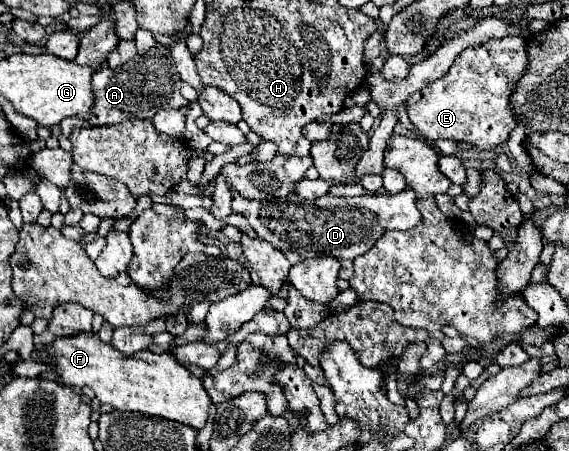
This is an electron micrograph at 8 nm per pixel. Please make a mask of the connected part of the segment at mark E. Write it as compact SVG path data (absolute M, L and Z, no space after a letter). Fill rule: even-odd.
M504 37L492 39L478 47L464 49L448 73L428 83L420 93L422 99L408 107L412 125L430 141L450 139L456 143L472 143L480 149L492 149L504 143L516 127L510 95L516 79L526 67L526 39Z

